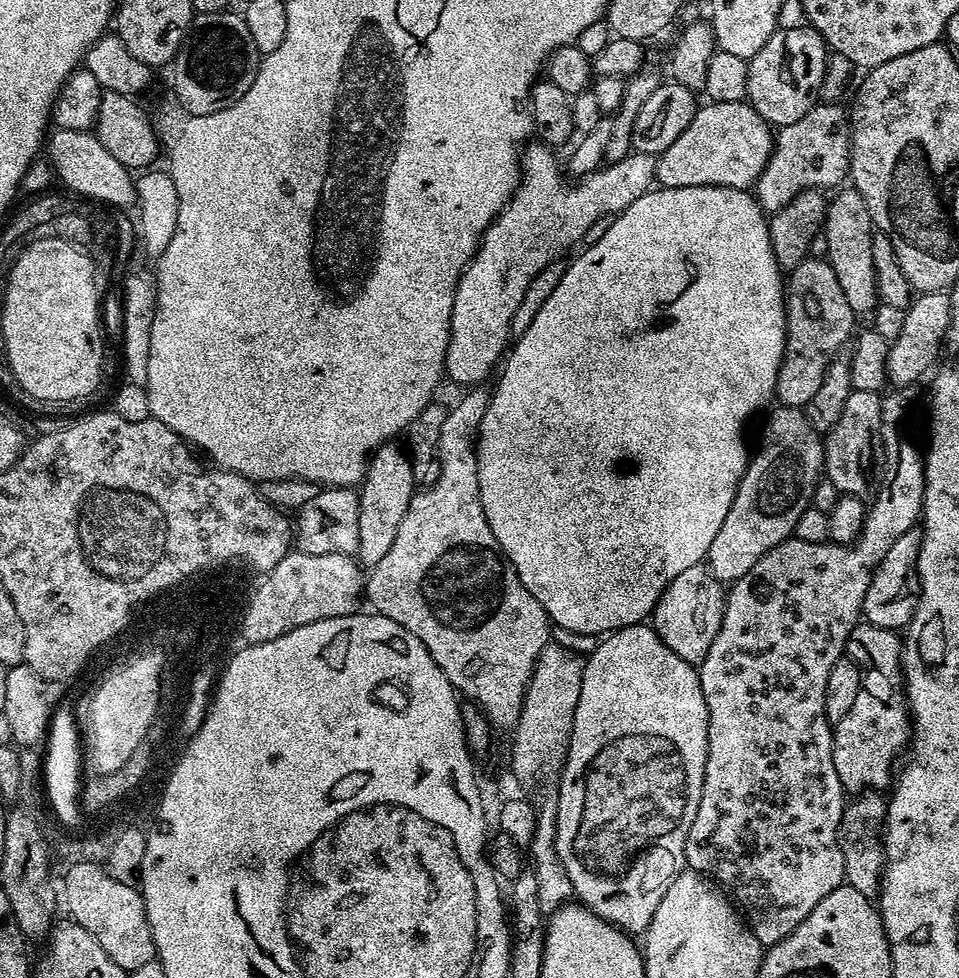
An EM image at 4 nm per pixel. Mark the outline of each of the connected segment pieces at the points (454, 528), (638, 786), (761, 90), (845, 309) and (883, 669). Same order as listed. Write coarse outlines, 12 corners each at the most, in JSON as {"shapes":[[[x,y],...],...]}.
{"shapes":[[[490,392],[442,422],[438,482],[367,573],[493,729],[515,728],[550,621],[486,522]],[[651,623],[584,660],[556,788],[575,899],[629,934],[686,868],[699,671]],[[777,30],[748,61],[747,103],[770,126],[818,103],[830,49]],[[827,259],[786,280],[775,399],[807,409],[854,313]],[[861,622],[846,655],[860,668],[834,725],[845,793],[884,790],[909,747],[902,640]]]}

